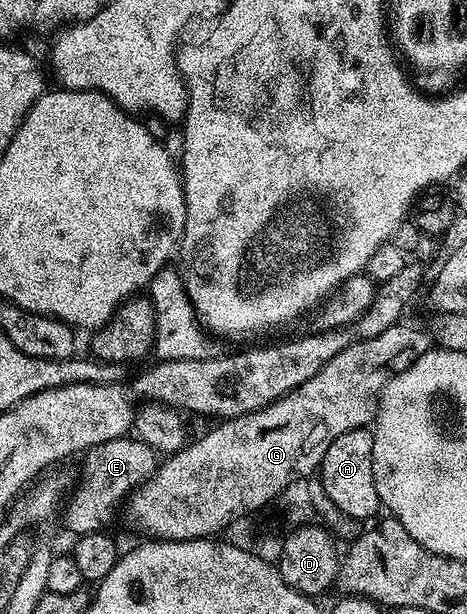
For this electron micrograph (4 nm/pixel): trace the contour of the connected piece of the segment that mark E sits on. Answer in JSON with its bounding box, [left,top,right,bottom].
[65,437,157,533]

